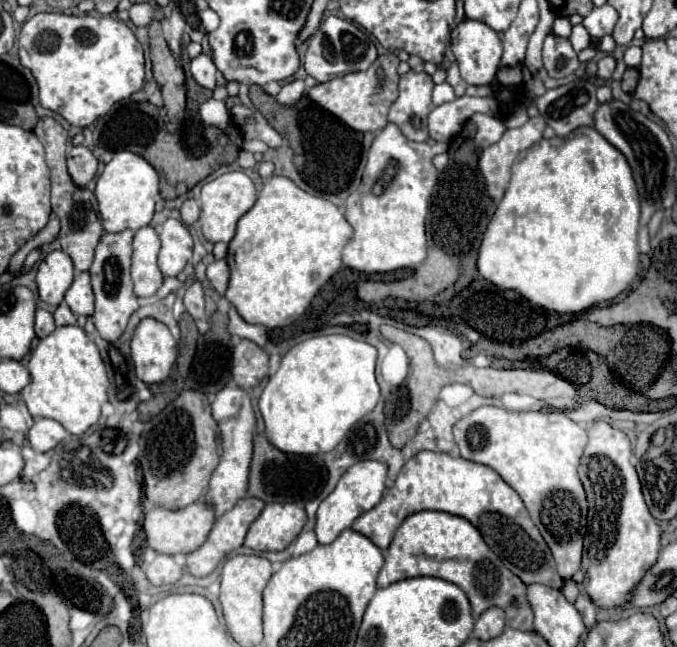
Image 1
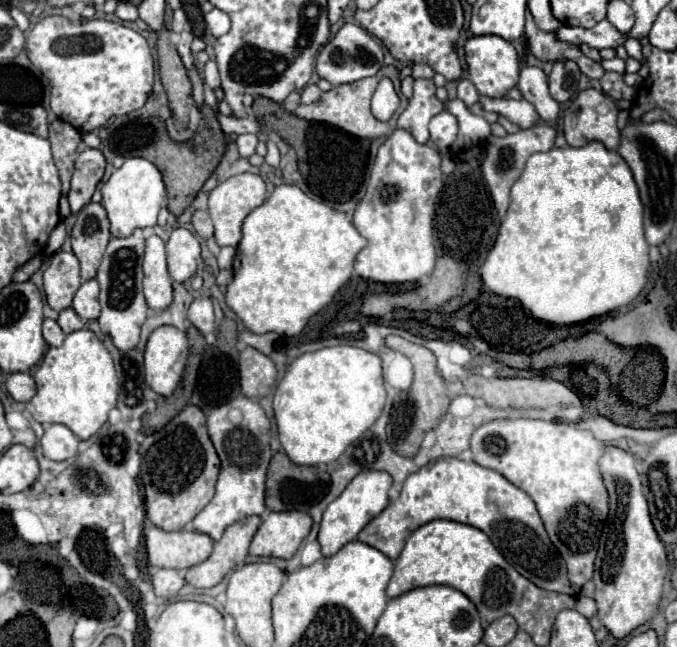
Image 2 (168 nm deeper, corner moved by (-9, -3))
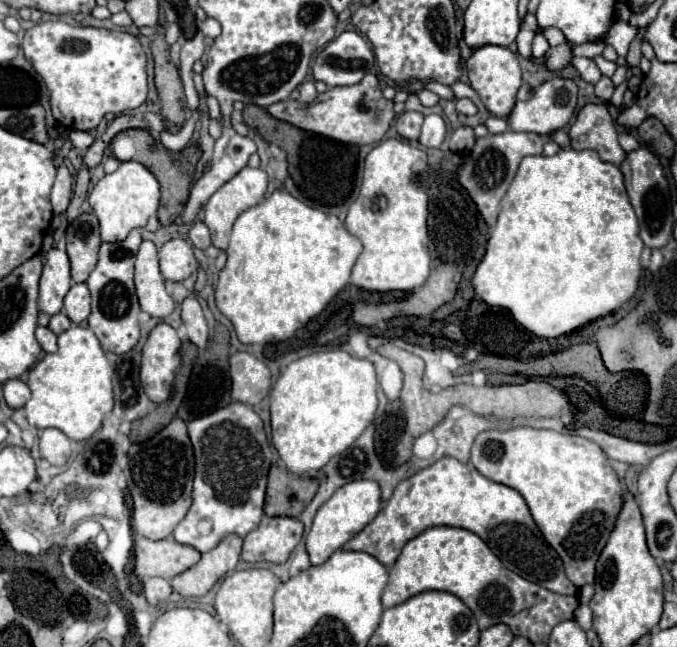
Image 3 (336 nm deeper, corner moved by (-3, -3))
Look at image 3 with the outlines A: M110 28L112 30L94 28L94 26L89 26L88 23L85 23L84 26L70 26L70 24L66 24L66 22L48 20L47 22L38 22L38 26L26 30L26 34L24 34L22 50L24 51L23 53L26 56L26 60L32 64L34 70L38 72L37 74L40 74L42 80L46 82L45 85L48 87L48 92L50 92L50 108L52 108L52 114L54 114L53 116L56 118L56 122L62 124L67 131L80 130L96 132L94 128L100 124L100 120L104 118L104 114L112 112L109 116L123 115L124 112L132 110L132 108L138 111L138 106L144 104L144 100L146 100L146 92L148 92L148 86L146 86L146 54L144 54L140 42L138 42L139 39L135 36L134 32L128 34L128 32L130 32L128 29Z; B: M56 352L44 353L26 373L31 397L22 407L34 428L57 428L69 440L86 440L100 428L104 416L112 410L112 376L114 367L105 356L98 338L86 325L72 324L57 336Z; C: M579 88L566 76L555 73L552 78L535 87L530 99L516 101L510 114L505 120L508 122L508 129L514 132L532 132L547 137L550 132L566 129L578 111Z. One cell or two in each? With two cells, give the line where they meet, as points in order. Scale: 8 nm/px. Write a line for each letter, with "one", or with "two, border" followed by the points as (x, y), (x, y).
A: one
B: one
C: one

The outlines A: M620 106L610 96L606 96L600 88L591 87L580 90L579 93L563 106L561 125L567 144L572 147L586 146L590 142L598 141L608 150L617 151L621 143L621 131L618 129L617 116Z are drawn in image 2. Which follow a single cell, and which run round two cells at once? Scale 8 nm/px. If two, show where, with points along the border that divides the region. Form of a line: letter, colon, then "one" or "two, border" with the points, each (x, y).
A: one

